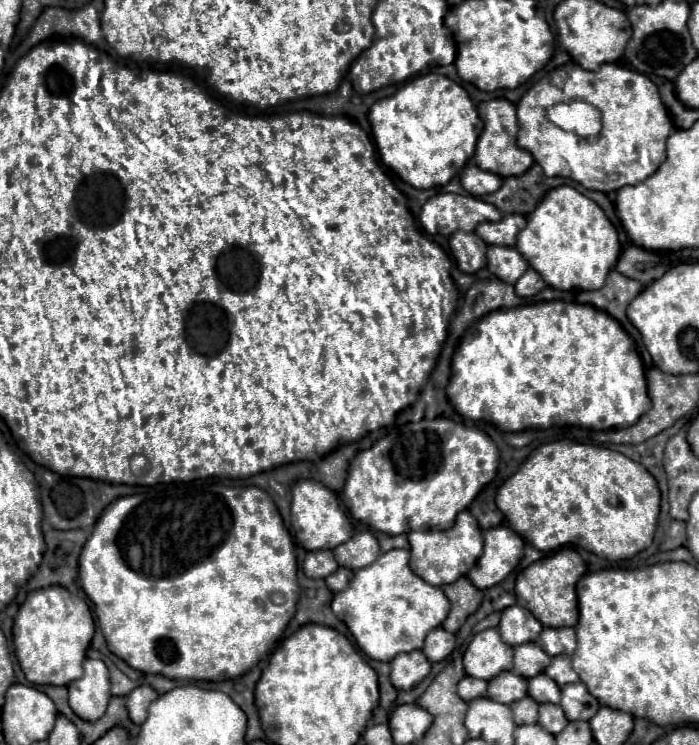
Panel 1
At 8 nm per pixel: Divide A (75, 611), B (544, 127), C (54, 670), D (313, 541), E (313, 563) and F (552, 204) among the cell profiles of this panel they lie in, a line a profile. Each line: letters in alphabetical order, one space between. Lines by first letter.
A C
B
D
E
F

